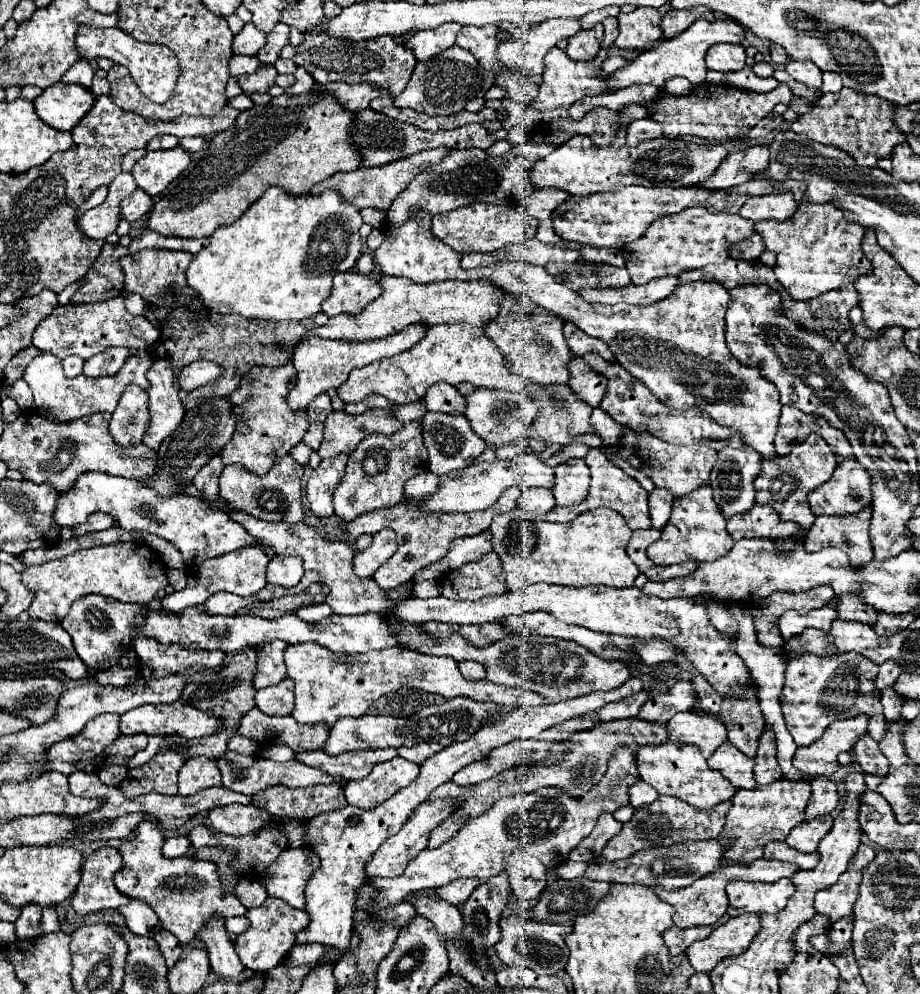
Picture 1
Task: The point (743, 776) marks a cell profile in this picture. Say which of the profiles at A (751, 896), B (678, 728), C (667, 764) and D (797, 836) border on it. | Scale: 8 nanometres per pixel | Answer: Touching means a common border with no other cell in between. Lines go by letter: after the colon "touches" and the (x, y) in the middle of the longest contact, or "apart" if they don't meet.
A: apart
B: touches (717, 748)
C: touches (721, 774)
D: apart

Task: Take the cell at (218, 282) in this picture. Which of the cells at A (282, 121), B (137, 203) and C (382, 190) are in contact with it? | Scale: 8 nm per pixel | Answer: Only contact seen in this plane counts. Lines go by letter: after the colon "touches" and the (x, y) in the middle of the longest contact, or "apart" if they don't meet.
A: touches (255, 201)
B: apart
C: touches (337, 194)

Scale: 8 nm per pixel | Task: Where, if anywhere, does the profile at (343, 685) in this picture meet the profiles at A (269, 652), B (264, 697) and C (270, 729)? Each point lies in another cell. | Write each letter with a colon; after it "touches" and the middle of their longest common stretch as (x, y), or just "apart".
A: touches (284, 660)
B: touches (293, 692)
C: touches (308, 724)

